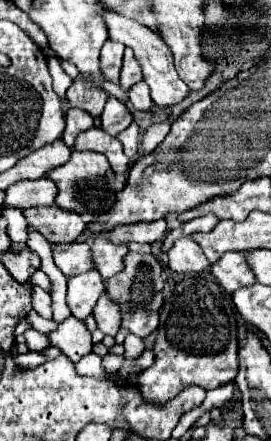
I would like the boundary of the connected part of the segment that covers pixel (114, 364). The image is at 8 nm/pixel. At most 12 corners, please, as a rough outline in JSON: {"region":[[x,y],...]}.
{"region":[[104,356],[104,368],[118,372],[124,364],[124,356]]}

